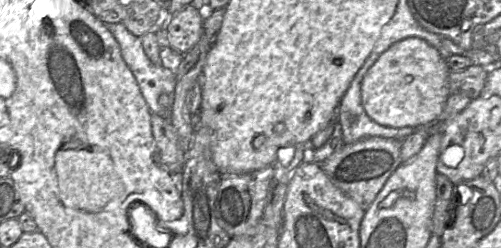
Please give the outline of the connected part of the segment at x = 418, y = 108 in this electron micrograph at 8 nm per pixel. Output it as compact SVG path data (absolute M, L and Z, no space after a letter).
M407 37L393 42L365 74L361 83L361 102L367 115L387 127L428 127L445 107L450 69L438 50L426 40Z

